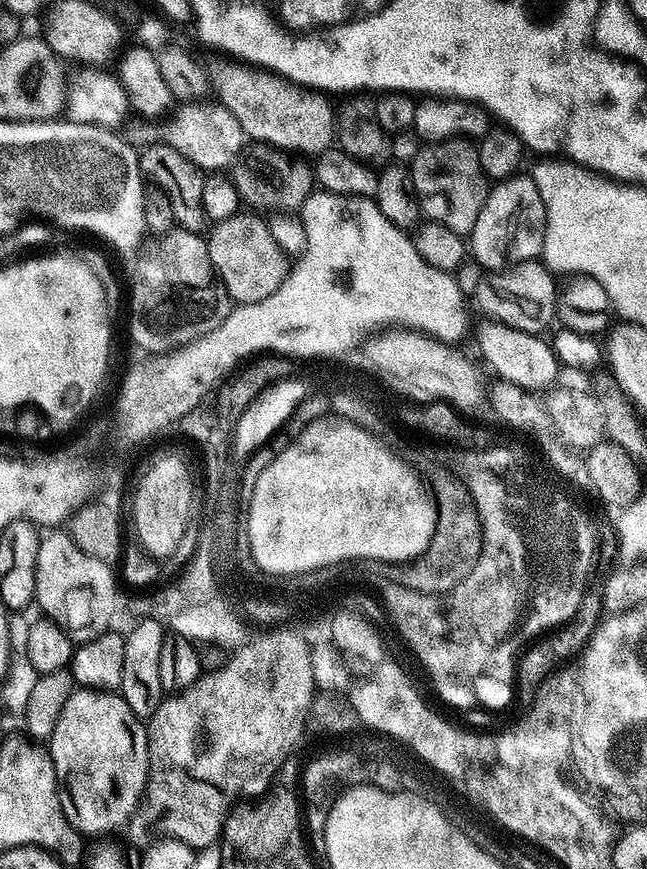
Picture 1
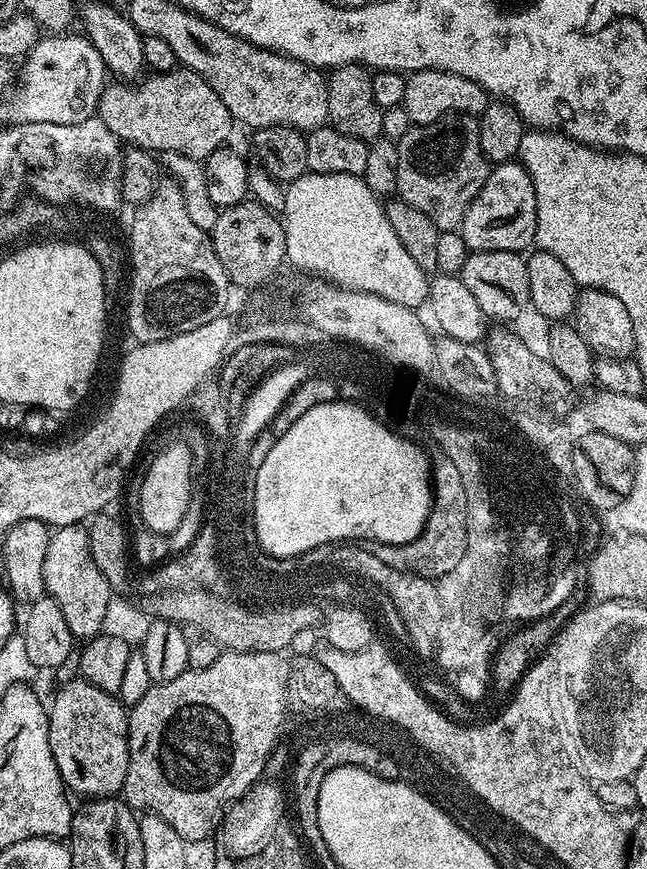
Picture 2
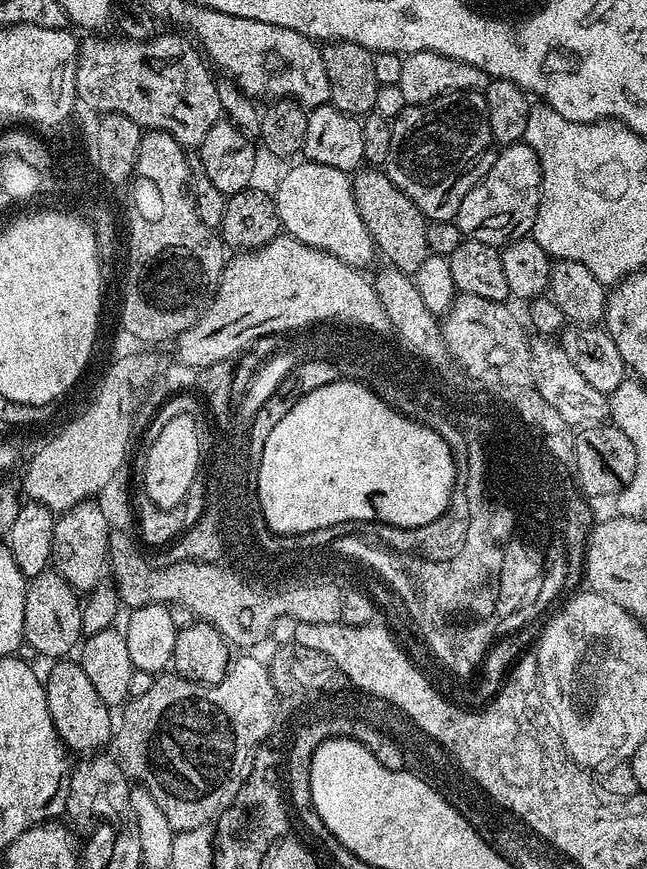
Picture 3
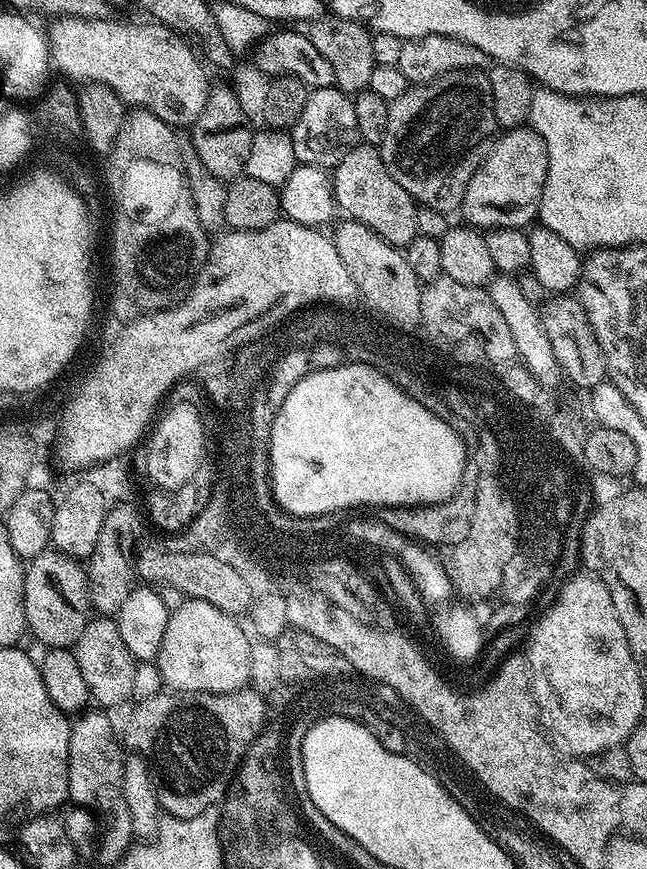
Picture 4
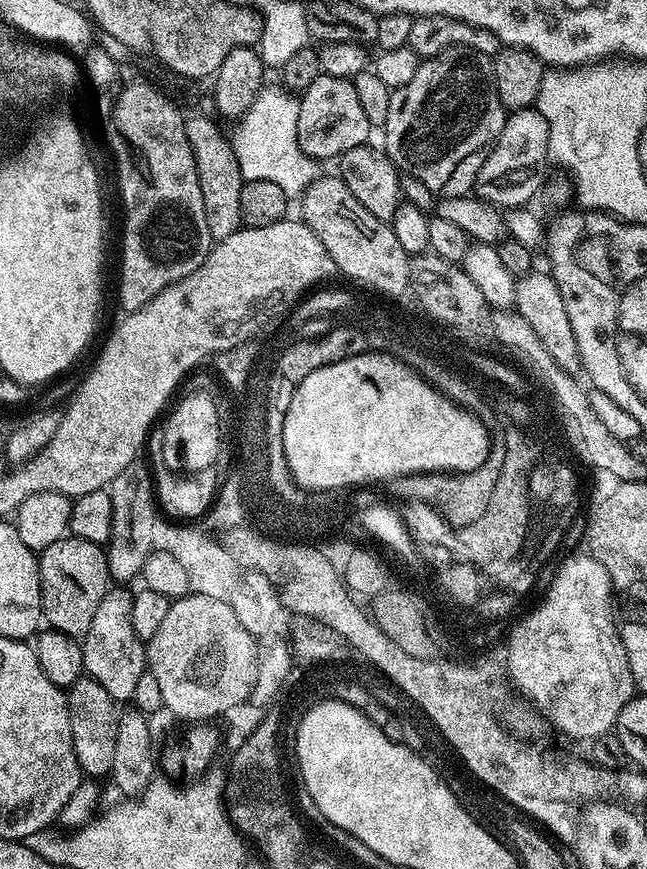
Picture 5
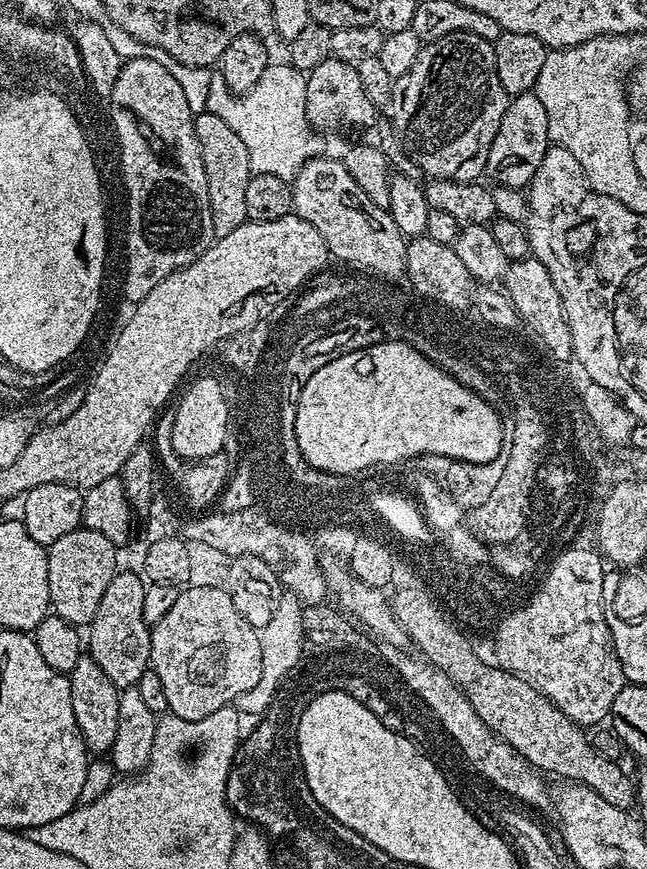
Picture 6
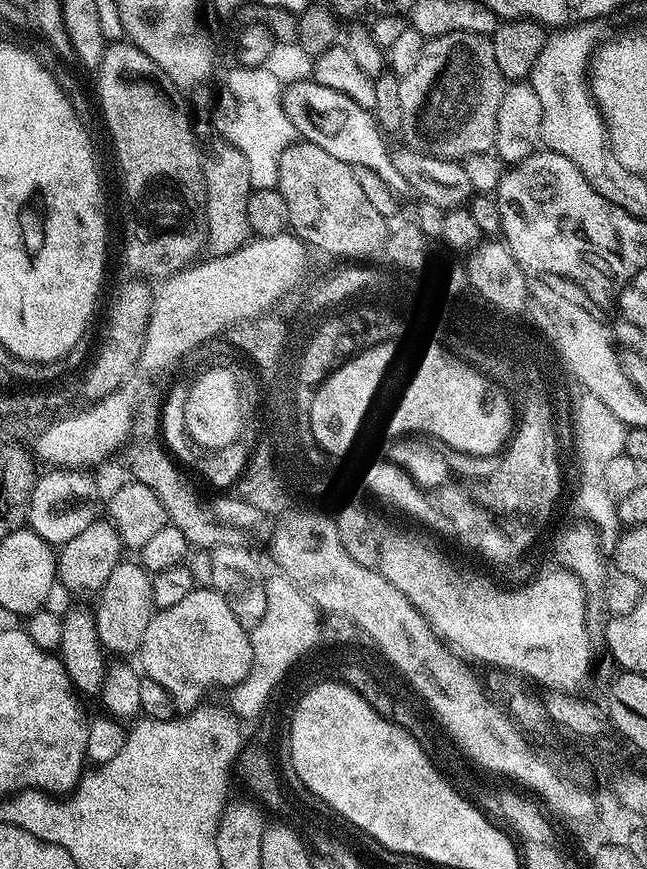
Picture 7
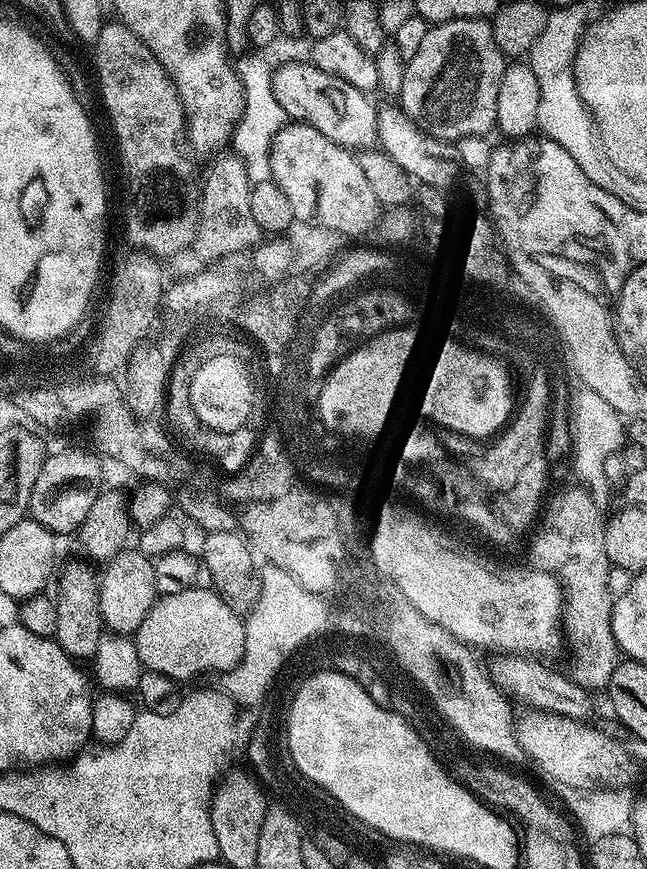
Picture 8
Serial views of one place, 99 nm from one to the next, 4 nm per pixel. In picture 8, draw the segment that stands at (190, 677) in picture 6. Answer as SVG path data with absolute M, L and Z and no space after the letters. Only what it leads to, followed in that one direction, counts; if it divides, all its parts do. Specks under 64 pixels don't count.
M208 586L182 590L182 594L160 596L150 614L146 614L142 626L138 626L134 639L138 658L145 669L157 671L158 674L168 676L175 682L192 680L206 670L227 671L239 664L244 656L244 624L241 617L232 612L230 606L226 606L226 602Z

